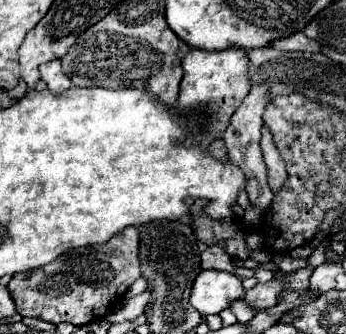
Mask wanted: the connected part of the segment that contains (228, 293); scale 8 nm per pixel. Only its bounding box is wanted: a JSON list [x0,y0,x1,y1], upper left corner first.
[189,269,245,315]

